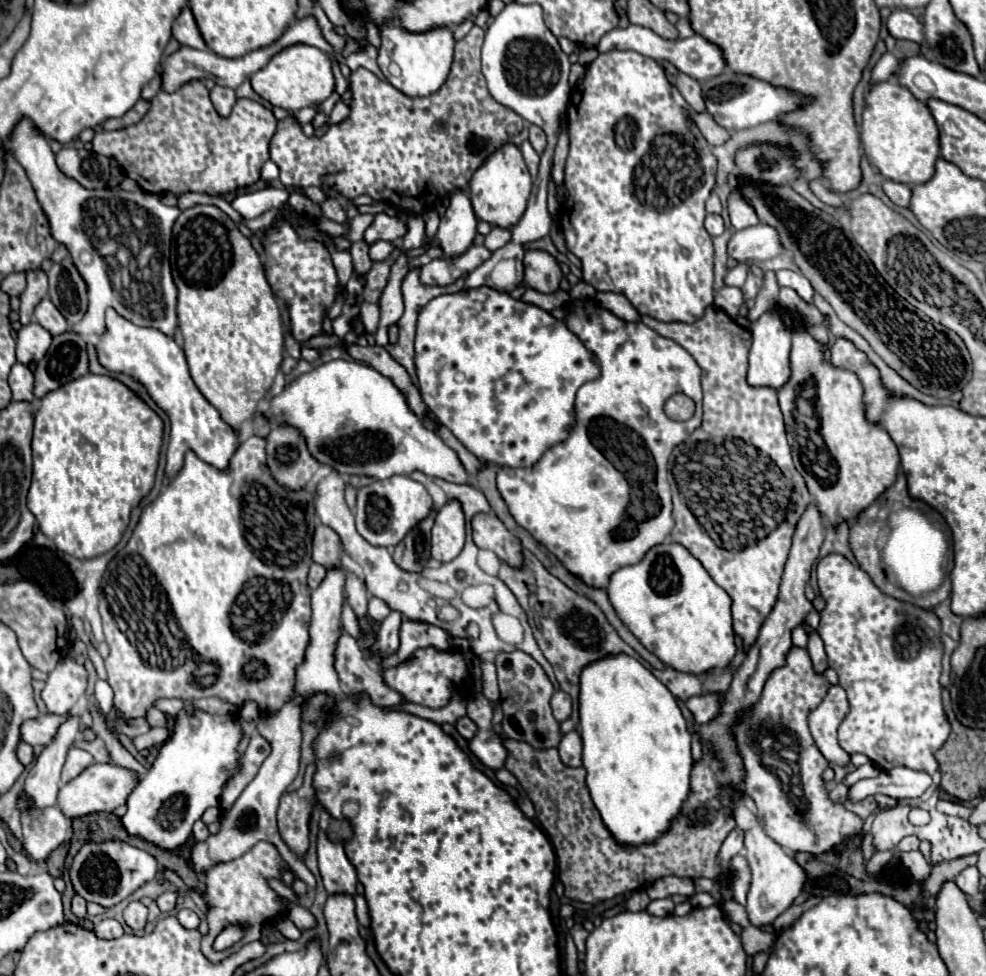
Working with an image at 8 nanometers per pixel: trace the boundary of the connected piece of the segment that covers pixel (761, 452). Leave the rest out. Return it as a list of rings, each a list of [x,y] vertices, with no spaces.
[[[716,306],[706,308],[704,316],[700,320],[692,322],[692,324],[684,324],[684,322],[660,322],[660,320],[650,318],[650,316],[642,316],[642,322],[648,328],[654,328],[660,336],[670,338],[676,344],[680,344],[696,360],[696,364],[702,370],[702,390],[704,390],[704,420],[702,420],[702,426],[684,442],[686,444],[686,460],[684,458],[682,460],[670,460],[670,470],[668,470],[668,480],[670,480],[672,496],[674,496],[674,520],[676,520],[676,526],[672,530],[672,542],[678,542],[678,544],[686,546],[702,562],[702,566],[708,570],[708,574],[712,576],[712,580],[728,592],[728,596],[732,600],[732,626],[734,626],[734,632],[744,638],[744,648],[748,650],[754,644],[760,626],[764,624],[764,620],[768,618],[768,614],[772,612],[772,608],[776,604],[776,594],[778,594],[778,588],[780,588],[780,578],[782,578],[784,564],[786,564],[786,558],[788,558],[788,550],[790,550],[790,544],[792,544],[792,534],[794,534],[796,522],[800,520],[802,512],[812,502],[812,496],[808,494],[804,478],[794,468],[790,446],[786,442],[786,430],[784,430],[784,420],[782,420],[782,412],[780,412],[780,406],[778,406],[776,390],[772,390],[768,386],[768,396],[764,396],[762,394],[764,388],[754,388],[754,386],[748,386],[748,382],[746,382],[748,350],[750,350],[750,344],[752,344],[750,332],[746,328],[738,326],[728,314],[724,314],[724,310],[720,310]]]

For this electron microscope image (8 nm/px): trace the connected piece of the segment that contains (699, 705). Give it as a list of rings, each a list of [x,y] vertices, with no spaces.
[[[706,694],[706,696],[696,696],[688,700],[688,710],[694,714],[696,724],[706,724],[716,714],[720,714],[722,708],[722,696],[718,694]]]

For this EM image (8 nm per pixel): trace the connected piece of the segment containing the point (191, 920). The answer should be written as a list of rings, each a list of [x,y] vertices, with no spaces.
[[[182,908],[182,910],[178,910],[176,918],[178,918],[178,922],[180,922],[184,928],[188,928],[188,930],[196,930],[198,924],[200,924],[200,918],[196,916],[194,910],[186,910],[186,908]]]

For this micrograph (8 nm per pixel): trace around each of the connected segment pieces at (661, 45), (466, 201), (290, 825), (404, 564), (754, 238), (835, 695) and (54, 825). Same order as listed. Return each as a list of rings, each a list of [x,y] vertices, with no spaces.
[[[630,24],[628,28],[614,28],[614,30],[610,30],[608,34],[604,34],[604,38],[600,38],[600,42],[594,48],[598,52],[610,52],[614,48],[616,50],[634,50],[634,52],[650,56],[650,58],[654,58],[658,62],[668,60],[680,72],[688,74],[690,78],[694,78],[698,82],[706,82],[708,78],[716,78],[726,68],[726,60],[724,60],[722,50],[716,44],[708,42],[706,38],[702,38],[700,34],[694,34],[692,38],[686,38],[686,40],[664,40],[658,34],[654,34],[652,30],[648,30],[644,26],[636,26],[636,24]]]
[[[454,190],[450,194],[450,204],[440,220],[434,244],[442,246],[444,256],[454,258],[462,254],[476,236],[478,218],[472,210],[472,200],[466,190]]]
[[[296,790],[284,794],[278,806],[278,830],[282,840],[300,858],[308,850],[308,820],[314,804],[314,790]]]
[[[436,510],[428,518],[424,518],[418,526],[414,526],[400,544],[394,546],[392,558],[400,568],[408,572],[420,572],[424,564],[430,560],[430,528],[434,516]]]
[[[756,224],[750,228],[738,230],[728,242],[728,254],[738,262],[744,262],[744,260],[762,262],[782,252],[784,248],[780,244],[780,236],[776,234],[776,228],[768,224]]]
[[[830,686],[824,702],[810,712],[808,722],[810,722],[810,732],[812,738],[818,746],[818,750],[822,752],[822,756],[828,762],[836,762],[836,764],[848,764],[850,756],[848,752],[844,752],[838,744],[838,726],[844,720],[844,716],[848,714],[850,706],[846,700],[846,692],[842,686]]]
[[[22,794],[18,800],[18,808],[22,814],[22,830],[24,830],[24,848],[28,856],[44,864],[52,850],[56,850],[70,834],[70,822],[58,808],[46,810],[30,810],[28,814],[24,808],[28,806],[26,796]]]

